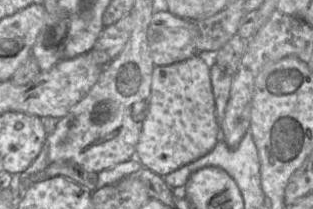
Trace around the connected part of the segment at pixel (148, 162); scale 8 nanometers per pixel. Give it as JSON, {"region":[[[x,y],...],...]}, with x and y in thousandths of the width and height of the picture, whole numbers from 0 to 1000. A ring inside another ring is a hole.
{"region":[[[623,263],[543,311],[492,316],[473,541],[435,737],[460,799],[518,847],[655,746],[703,665],[668,273]]]}

